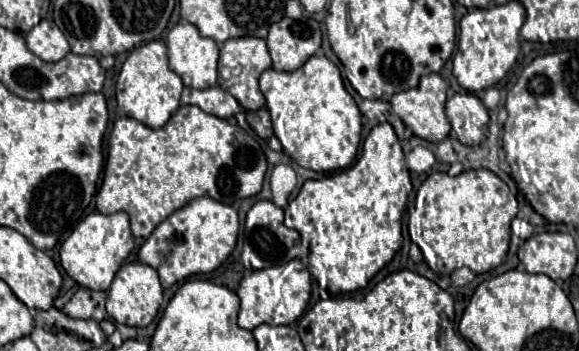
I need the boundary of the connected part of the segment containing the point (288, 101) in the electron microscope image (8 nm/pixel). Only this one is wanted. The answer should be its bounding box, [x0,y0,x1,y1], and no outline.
[260,54,362,172]

